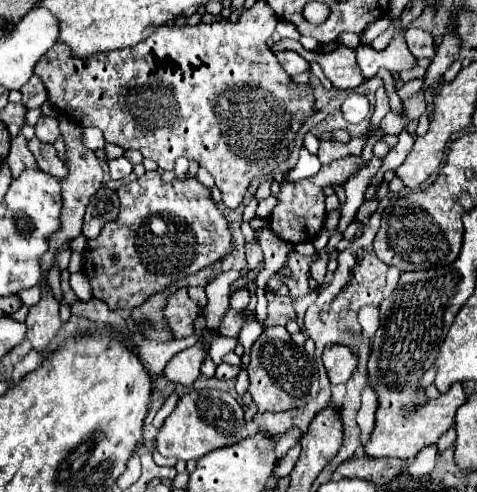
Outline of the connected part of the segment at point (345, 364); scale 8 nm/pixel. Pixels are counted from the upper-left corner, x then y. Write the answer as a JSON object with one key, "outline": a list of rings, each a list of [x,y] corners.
{"outline":[[[332,345],[330,349],[326,349],[322,355],[322,361],[332,385],[346,383],[356,371],[356,363],[358,363],[356,355],[344,345]]]}

